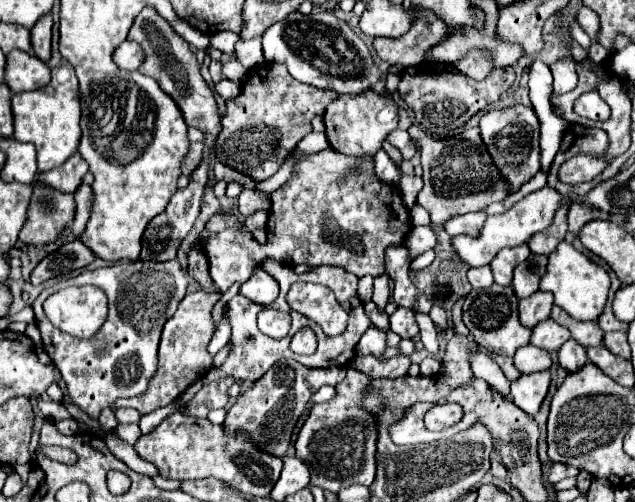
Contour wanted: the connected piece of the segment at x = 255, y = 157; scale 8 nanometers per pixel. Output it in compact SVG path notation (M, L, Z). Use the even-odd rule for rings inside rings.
M280 64L258 68L254 74L250 70L240 94L226 102L222 132L216 140L216 158L262 182L278 172L296 144L312 132L312 116L324 112L326 106L336 98L338 94L332 90L312 88L310 84L294 80Z

